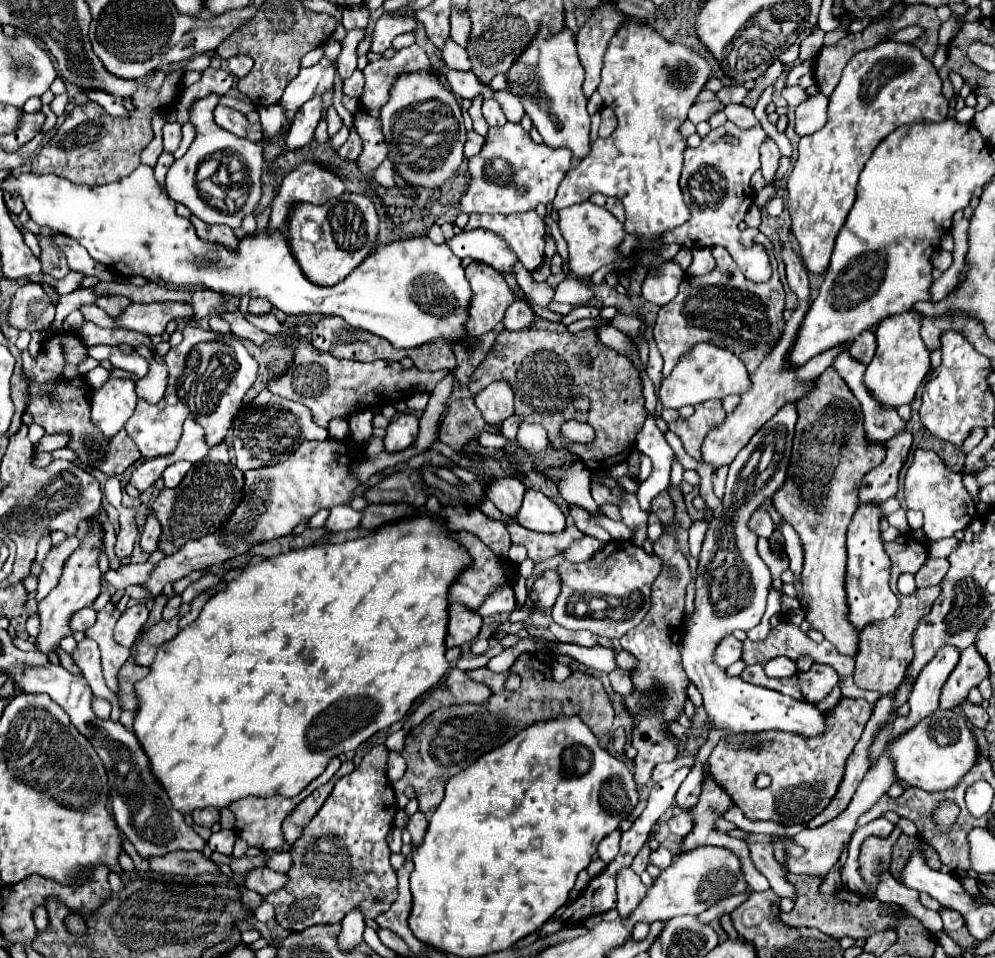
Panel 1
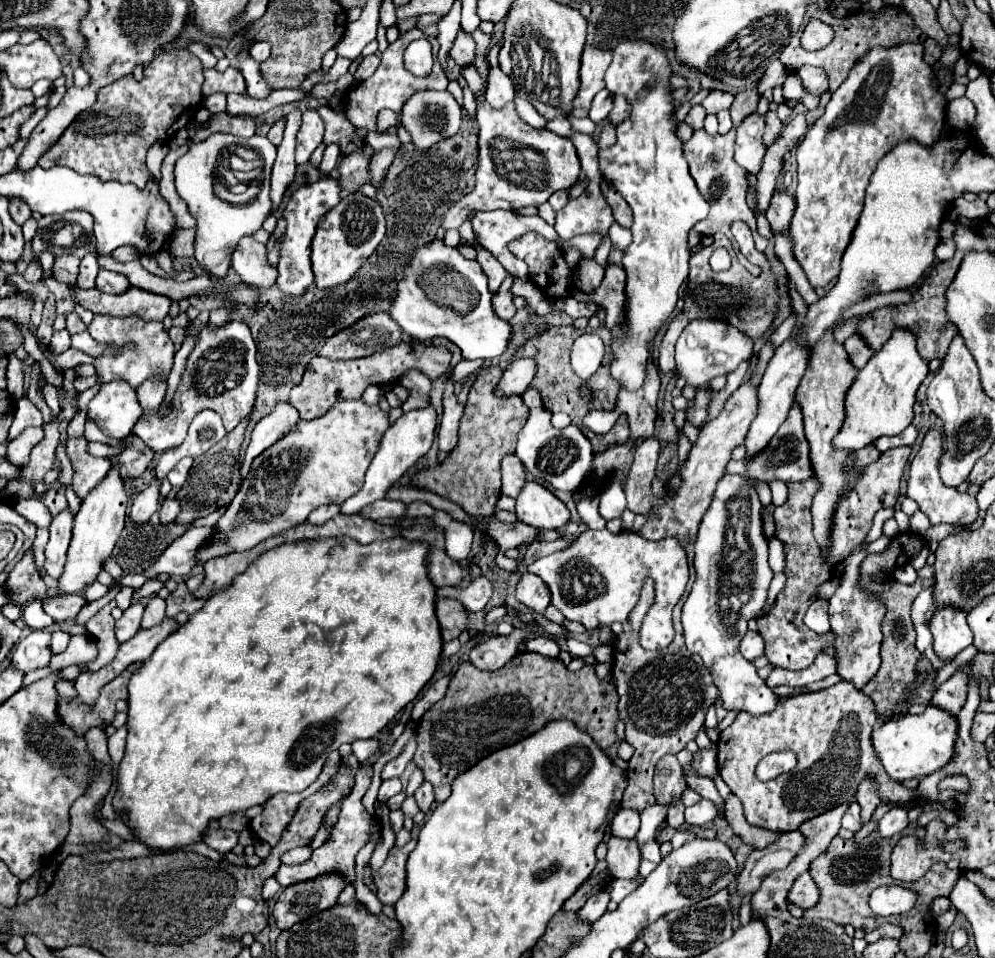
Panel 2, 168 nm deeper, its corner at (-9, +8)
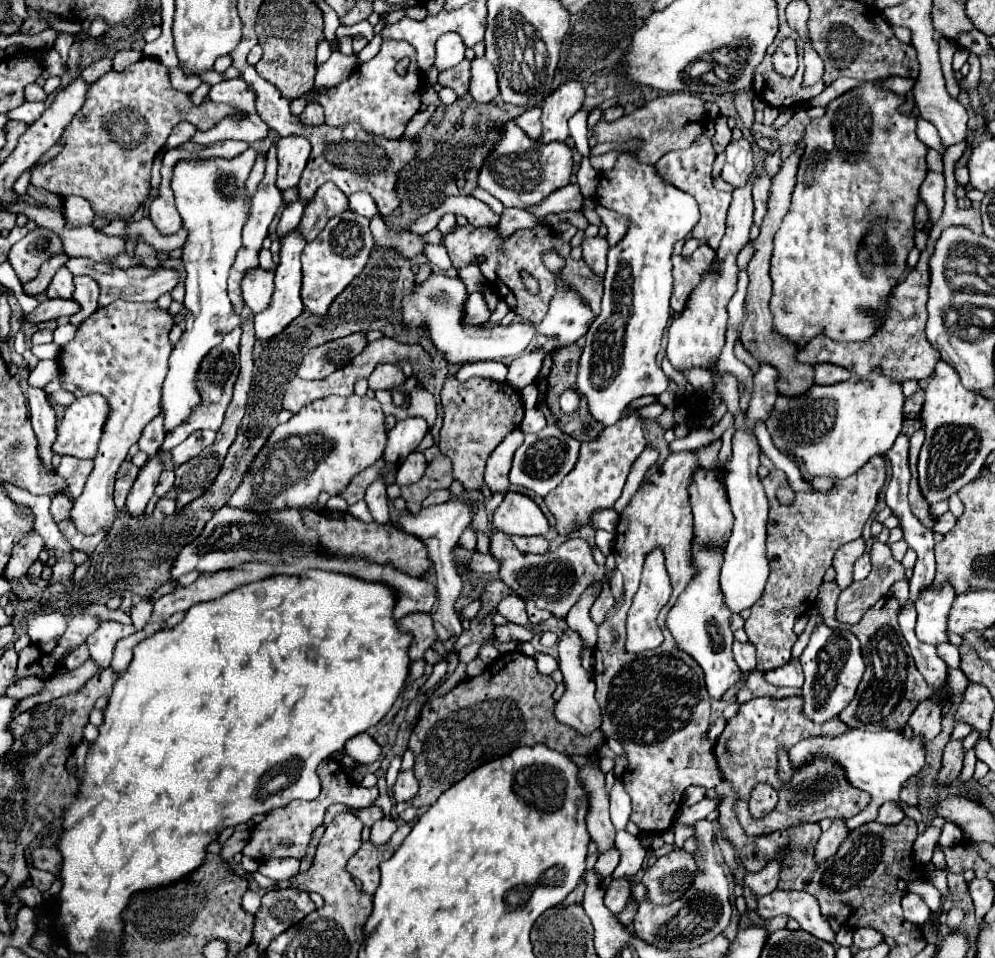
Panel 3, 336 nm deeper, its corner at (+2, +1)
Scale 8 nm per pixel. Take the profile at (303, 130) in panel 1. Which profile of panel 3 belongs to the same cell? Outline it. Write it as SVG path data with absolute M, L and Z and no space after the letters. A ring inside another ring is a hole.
M286 137L276 143L276 157L278 157L276 185L280 191L298 185L308 155L310 155L310 143L304 137Z

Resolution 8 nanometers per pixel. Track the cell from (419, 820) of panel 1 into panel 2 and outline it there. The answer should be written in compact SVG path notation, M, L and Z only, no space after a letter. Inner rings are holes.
M423 782L423 786L415 792L415 800L417 800L419 810L423 814L427 814L431 810L431 804L433 804L433 788L429 786L429 782Z

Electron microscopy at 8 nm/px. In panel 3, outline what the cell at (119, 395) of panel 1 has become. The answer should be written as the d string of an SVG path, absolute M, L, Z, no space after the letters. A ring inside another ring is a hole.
M86 395L66 407L62 421L56 425L52 453L94 459L98 441L108 415L108 403L102 395Z

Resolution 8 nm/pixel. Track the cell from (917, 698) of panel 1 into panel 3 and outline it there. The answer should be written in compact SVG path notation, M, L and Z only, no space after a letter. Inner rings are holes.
M946 581L938 587L930 585L930 589L922 591L922 597L918 597L918 623L916 623L916 635L920 641L938 645L946 643L946 619L948 611L952 607L956 593L952 585Z

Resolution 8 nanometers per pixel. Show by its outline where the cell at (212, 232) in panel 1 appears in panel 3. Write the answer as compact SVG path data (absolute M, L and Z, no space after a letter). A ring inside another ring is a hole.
M258 267L258 269L252 269L244 275L242 297L254 313L268 309L272 293L274 293L274 275L272 273Z

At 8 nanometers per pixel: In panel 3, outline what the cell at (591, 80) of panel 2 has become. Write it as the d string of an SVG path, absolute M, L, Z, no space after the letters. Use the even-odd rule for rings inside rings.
M566 81L542 105L542 143L566 141L568 119L582 107L584 89L576 81Z

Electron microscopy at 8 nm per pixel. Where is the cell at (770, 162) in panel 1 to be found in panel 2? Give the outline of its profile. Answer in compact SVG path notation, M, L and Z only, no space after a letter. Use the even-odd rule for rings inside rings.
M769 110L767 112L767 126L765 126L765 134L763 134L763 142L765 142L765 148L769 148L781 134L783 130L783 122L777 118L777 112Z

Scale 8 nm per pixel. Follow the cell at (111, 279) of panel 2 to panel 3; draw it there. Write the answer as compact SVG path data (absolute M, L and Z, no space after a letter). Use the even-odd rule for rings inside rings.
M86 275L74 277L74 285L76 285L74 301L78 299L82 309L80 309L80 313L70 317L70 323L78 327L98 309L100 289L98 289L98 283L92 277L86 277Z

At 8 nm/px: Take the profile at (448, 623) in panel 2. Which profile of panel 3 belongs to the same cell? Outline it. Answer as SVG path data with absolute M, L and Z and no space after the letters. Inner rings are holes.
M410 613L402 617L402 621L398 621L398 629L400 633L412 635L412 645L408 649L410 661L422 659L426 649L432 647L432 643L436 641L436 633L434 633L432 619L428 613Z

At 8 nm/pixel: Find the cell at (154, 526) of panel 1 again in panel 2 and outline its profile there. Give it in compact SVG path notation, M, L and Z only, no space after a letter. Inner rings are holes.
M165 498L165 502L161 504L161 510L159 510L159 520L161 524L169 524L177 518L179 514L179 502L175 498Z

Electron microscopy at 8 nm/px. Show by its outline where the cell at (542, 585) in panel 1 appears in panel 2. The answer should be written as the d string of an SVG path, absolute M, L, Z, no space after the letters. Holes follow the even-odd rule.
M525 572L521 576L521 582L517 586L517 600L521 600L535 612L543 612L551 604L549 588L545 586L545 582L541 582L541 578L531 572Z

